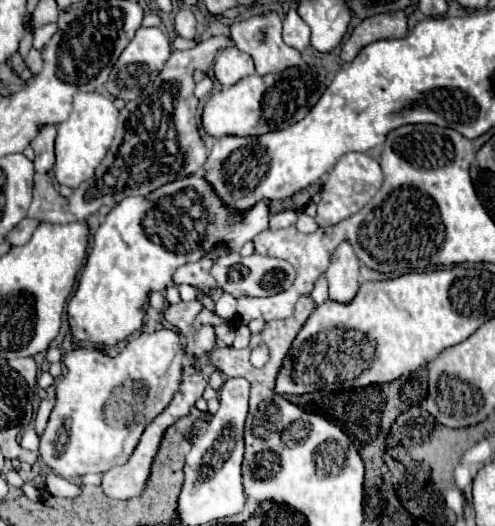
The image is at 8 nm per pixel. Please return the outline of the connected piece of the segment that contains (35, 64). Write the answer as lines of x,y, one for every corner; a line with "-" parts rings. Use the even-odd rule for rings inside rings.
31,48
29,54
27,54
27,58
25,58
25,64
27,64
27,68
29,68
33,74
39,74
39,72
41,72
41,66
43,66
41,54
39,54
35,48

